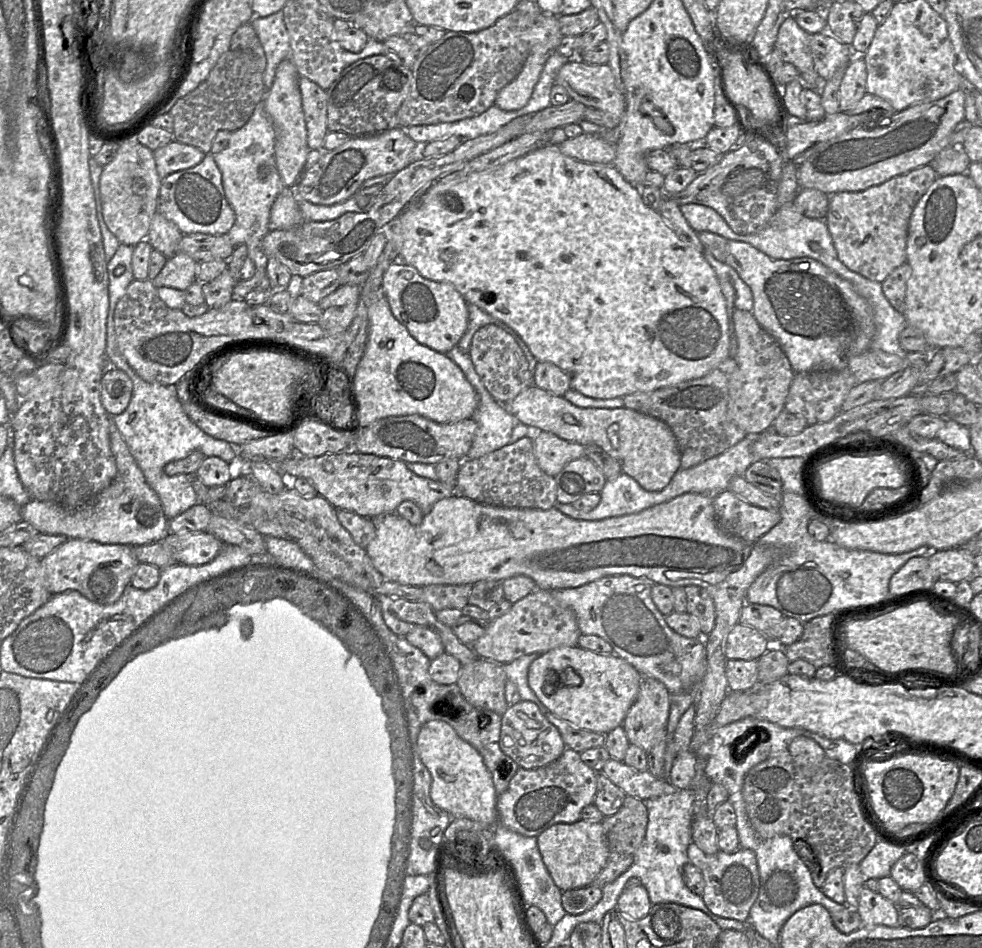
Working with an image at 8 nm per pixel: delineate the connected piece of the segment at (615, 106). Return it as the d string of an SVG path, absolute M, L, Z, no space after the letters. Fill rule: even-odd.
M580 58L570 59L560 68L555 83L566 89L570 99L618 119L618 125L622 121L626 110L626 98L624 91L620 91L616 86L615 77L608 64L589 64Z

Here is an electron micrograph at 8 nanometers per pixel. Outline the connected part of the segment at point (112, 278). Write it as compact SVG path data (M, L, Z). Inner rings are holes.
M120 244L114 256L108 261L109 307L107 317L114 317L117 302L125 294L129 284L135 279L132 269L133 251L134 246Z

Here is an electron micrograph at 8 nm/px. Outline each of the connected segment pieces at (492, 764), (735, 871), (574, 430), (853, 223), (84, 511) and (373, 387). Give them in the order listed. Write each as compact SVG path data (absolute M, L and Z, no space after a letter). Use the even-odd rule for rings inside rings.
M484 717L477 725L477 740L471 740L492 774L498 795L505 792L519 765L500 747L501 720L499 717Z
M694 842L687 848L690 863L702 872L705 888L702 899L707 908L717 916L745 922L756 901L760 877L756 855L752 850L739 848L734 853L719 850L715 854L704 853Z
M534 384L521 391L511 402L504 406L515 417L533 431L547 431L570 442L583 446L594 444L602 448L612 458L617 460L622 472L635 479L647 491L660 491L671 481L680 469L681 453L675 435L670 427L655 417L640 413L630 408L582 408L578 407L563 396L554 395Z
M925 165L864 191L839 192L830 195L825 221L839 260L849 270L879 283L882 283L894 269L906 263L906 244L910 216L917 202L937 177L935 170L930 165Z
M109 415L109 422L110 448L117 468L114 479L108 487L81 507L67 508L55 502L36 499L28 501L21 509L22 520L31 524L39 533L130 546L163 541L170 533L159 496L146 482L143 472L117 429L113 416Z
M382 287L367 312L367 344L349 388L354 424L364 428L382 418L413 414L439 424L472 418L478 405L473 386L451 359L418 343L396 320Z

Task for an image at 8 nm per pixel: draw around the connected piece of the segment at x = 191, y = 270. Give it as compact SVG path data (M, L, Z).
M177 252L169 257L160 273L152 279L154 287L170 287L185 291L197 280L199 262L189 255Z

